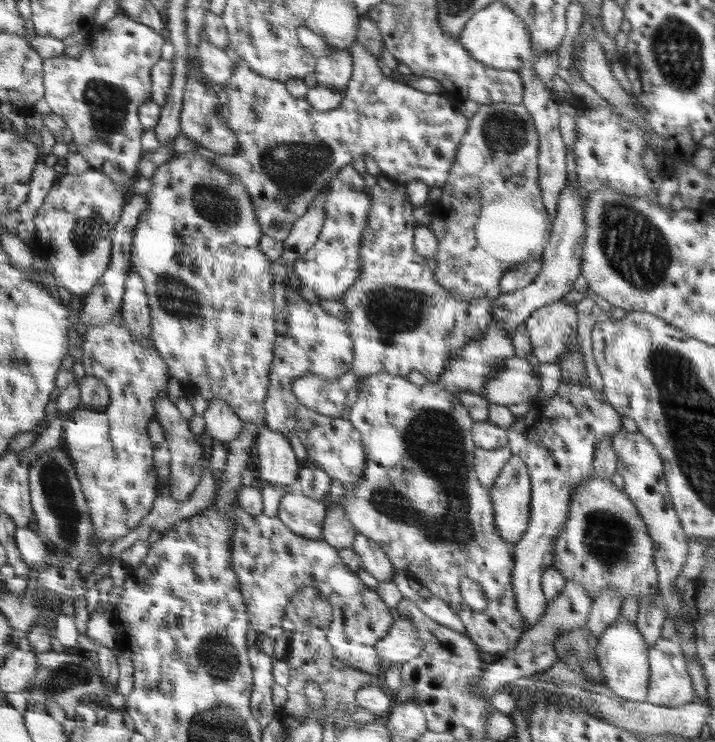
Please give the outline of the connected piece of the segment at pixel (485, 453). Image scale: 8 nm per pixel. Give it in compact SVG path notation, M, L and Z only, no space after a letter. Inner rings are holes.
M508 446L492 450L476 447L473 465L481 485L489 492L494 481L499 478L500 471L511 457Z

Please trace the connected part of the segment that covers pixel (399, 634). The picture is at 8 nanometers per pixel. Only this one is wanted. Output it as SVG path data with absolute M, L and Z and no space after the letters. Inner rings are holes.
M400 619L390 626L388 634L378 641L374 651L382 663L382 674L394 663L406 663L422 654L422 642L418 639L416 627L408 619Z

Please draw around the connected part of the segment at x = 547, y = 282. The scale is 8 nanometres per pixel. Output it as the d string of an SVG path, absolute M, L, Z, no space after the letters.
M568 180L568 186L560 193L557 202L557 213L552 220L552 230L547 248L541 257L542 266L536 278L524 288L511 293L498 295L491 306L491 320L495 320L500 328L503 328L509 336L517 331L517 326L539 308L548 306L557 300L561 300L570 290L581 272L581 257L585 240L585 211L580 204L582 197L572 186L573 180Z

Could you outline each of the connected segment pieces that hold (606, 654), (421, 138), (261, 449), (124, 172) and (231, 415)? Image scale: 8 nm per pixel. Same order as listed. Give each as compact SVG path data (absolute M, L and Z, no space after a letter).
M618 614L618 619L614 625L606 629L606 633L598 640L596 646L596 659L602 669L605 685L612 694L620 696L632 702L644 702L647 697L647 688L649 685L649 650L645 638L638 632L636 623L630 623Z
M355 41L349 49L352 55L352 72L340 106L327 112L316 111L304 97L290 95L285 82L258 74L240 59L234 64L231 77L224 83L228 104L218 107L220 119L236 135L238 152L232 156L218 155L214 165L222 171L236 175L251 195L257 223L266 236L278 241L288 237L293 224L314 200L314 197L331 182L342 166L352 160L374 158L381 172L386 172L398 185L421 181L428 187L442 187L448 180L454 164L456 150L468 130L468 122L457 109L455 101L443 93L424 93L401 83L380 70L380 62L366 47Z
M264 426L255 438L254 454L259 484L268 481L287 486L286 492L290 492L289 486L297 479L299 461L288 438Z
M120 12L96 29L78 58L62 54L43 62L43 98L52 113L66 122L77 152L84 156L92 168L102 171L114 183L124 187L136 175L136 168L144 155L141 137L145 129L140 123L138 110L144 102L151 101L151 68L161 59L160 48L163 44L164 38L160 33Z
M219 398L209 401L209 407L197 423L213 439L225 445L239 437L244 425L238 415Z

